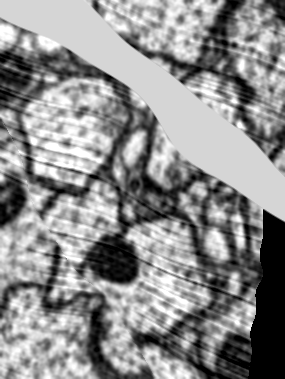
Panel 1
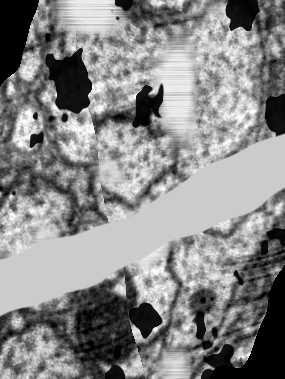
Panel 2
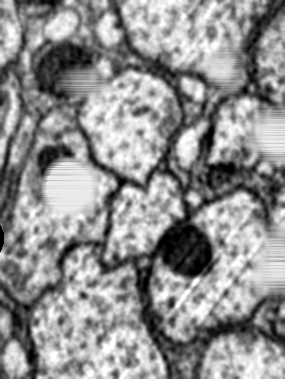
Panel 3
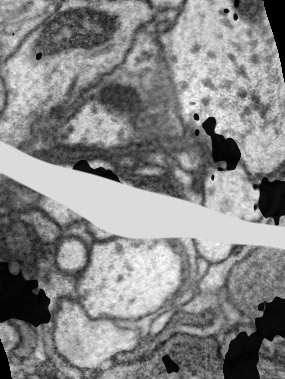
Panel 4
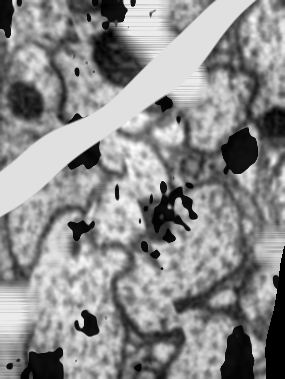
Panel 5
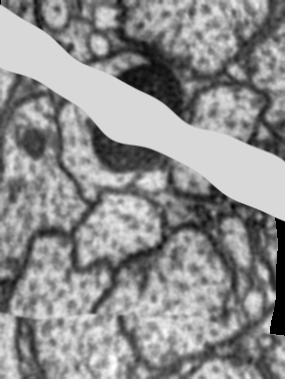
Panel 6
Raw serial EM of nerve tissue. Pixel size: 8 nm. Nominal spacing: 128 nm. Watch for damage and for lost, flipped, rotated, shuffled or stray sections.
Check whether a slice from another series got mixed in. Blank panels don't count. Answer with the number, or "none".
4

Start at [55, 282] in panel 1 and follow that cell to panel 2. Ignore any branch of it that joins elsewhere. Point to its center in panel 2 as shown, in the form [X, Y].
[127, 160]

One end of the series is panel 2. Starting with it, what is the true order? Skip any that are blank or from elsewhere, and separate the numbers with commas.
2, 6, 5, 1, 3

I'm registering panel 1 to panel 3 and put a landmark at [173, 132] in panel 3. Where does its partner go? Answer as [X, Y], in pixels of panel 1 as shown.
[115, 138]

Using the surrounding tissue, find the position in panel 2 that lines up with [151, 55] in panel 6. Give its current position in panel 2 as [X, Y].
[97, 366]

